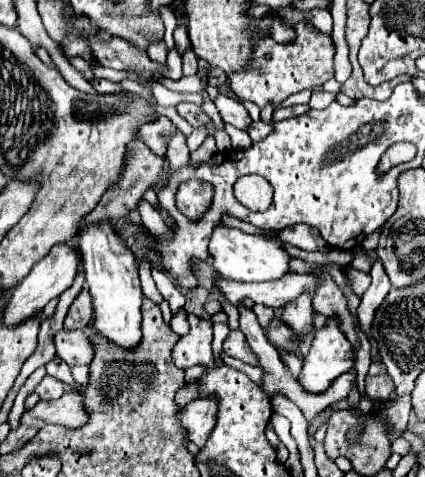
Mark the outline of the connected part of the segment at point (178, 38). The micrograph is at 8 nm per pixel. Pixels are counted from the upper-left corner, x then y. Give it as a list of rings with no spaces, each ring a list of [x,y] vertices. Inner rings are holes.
[[[177,26],[173,33],[175,44],[180,55],[191,46],[187,26]]]

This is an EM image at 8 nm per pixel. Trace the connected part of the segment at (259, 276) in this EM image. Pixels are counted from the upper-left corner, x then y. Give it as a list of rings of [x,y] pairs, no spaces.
[[[224,225],[216,227],[210,239],[210,255],[214,267],[226,279],[234,281],[278,281],[282,275],[292,273],[288,261],[290,255],[274,241],[268,241],[260,235],[246,235],[238,229],[228,229]]]

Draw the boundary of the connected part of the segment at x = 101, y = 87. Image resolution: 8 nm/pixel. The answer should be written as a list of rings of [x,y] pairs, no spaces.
[[[96,79],[92,85],[94,85],[94,89],[96,89],[98,93],[106,93],[106,95],[112,95],[112,93],[124,93],[124,89],[120,87],[120,83],[110,81],[110,79]]]

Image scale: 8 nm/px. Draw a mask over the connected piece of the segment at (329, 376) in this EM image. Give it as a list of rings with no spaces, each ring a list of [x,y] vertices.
[[[328,319],[328,325],[324,329],[318,329],[316,335],[314,335],[310,353],[304,357],[304,363],[302,363],[302,371],[298,375],[298,381],[300,381],[300,385],[308,393],[324,393],[332,385],[332,381],[336,377],[340,377],[342,373],[350,371],[352,365],[354,365],[354,351],[352,351],[350,341],[340,331],[338,321],[336,319]]]

